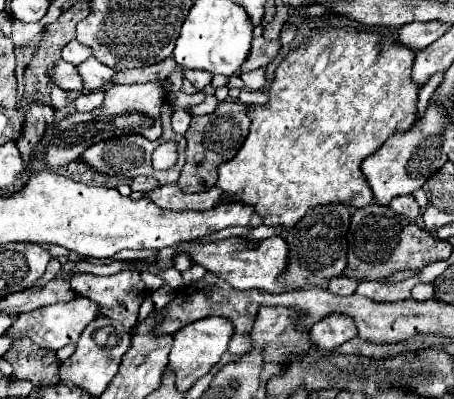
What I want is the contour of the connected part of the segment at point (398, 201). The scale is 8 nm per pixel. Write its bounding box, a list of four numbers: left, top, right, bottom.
[390,195,420,221]

